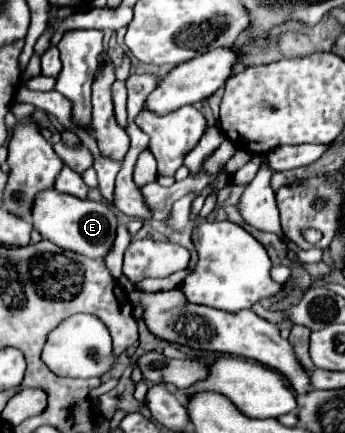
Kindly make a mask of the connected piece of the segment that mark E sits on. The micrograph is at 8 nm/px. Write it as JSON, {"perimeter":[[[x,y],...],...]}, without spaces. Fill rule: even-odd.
{"perimeter":[[[53,188],[43,190],[43,194],[35,198],[35,206],[31,208],[31,222],[45,240],[89,258],[103,258],[111,250],[117,228],[117,218],[111,206],[105,202],[81,200],[71,194],[59,194]]]}

